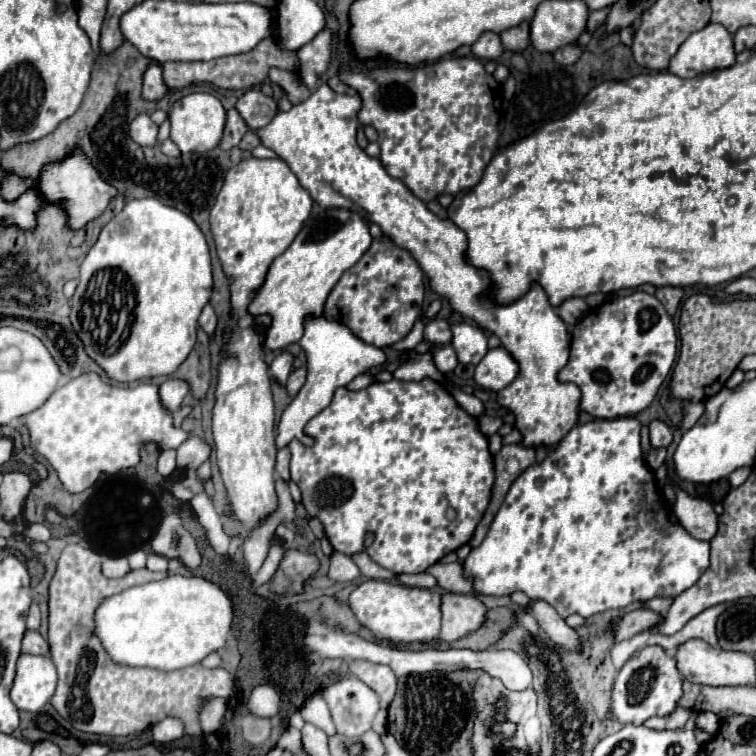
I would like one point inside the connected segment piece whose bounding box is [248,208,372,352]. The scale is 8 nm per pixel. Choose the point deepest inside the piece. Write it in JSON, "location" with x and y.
{"location":[299,281]}

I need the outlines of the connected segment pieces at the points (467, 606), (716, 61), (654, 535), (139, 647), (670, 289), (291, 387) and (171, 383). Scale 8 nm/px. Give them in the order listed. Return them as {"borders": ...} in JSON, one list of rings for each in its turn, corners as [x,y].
{"borders":[[[[444,594],[442,596],[442,642],[460,640],[476,632],[486,622],[488,608],[474,594]]],[[[708,24],[682,42],[670,60],[668,72],[680,78],[692,78],[702,72],[730,68],[734,62],[732,34],[720,24]]],[[[616,418],[616,420],[592,420],[586,424],[576,424],[548,454],[542,462],[528,466],[510,486],[504,504],[500,506],[484,542],[472,550],[466,560],[462,562],[464,578],[472,580],[476,594],[486,596],[510,596],[512,592],[524,592],[530,600],[544,600],[548,602],[562,618],[570,614],[592,616],[610,608],[624,608],[638,600],[650,600],[654,596],[672,596],[676,598],[680,592],[690,588],[710,566],[710,544],[690,536],[682,526],[674,526],[668,518],[668,510],[664,500],[654,484],[654,474],[642,460],[640,450],[640,434],[638,434],[638,420],[636,418]]],[[[170,574],[160,582],[148,582],[142,586],[132,586],[110,598],[104,598],[94,612],[96,636],[100,638],[108,656],[122,666],[148,666],[154,670],[180,670],[198,664],[210,652],[220,650],[226,644],[230,626],[234,620],[230,598],[212,582],[198,576]]],[[[664,286],[664,288],[656,288],[656,298],[664,304],[664,308],[668,310],[668,314],[672,316],[678,310],[678,304],[682,300],[682,288],[676,286]]],[[[302,366],[302,368],[294,370],[294,372],[288,376],[286,392],[288,392],[290,396],[296,396],[296,394],[298,394],[298,390],[304,386],[304,380],[306,380],[306,368]]],[[[176,378],[166,380],[160,386],[160,400],[162,400],[164,408],[168,408],[170,412],[178,410],[180,404],[182,404],[182,400],[184,400],[184,396],[188,394],[188,390],[190,390],[190,386],[184,380],[176,380]]]]}

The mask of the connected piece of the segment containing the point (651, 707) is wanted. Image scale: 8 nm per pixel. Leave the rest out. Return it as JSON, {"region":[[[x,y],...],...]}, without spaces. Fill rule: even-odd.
{"region":[[[646,646],[638,656],[630,658],[614,680],[608,716],[620,724],[640,726],[652,716],[670,716],[682,698],[682,674],[676,668],[676,658],[668,656],[662,646]]]}

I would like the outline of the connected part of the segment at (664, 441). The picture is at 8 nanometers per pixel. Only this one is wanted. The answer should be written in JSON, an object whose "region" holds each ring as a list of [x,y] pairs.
{"region":[[[654,420],[654,422],[650,422],[650,444],[652,444],[652,448],[668,448],[670,446],[670,442],[672,442],[672,430],[664,424],[664,422],[660,422],[660,420]]]}

